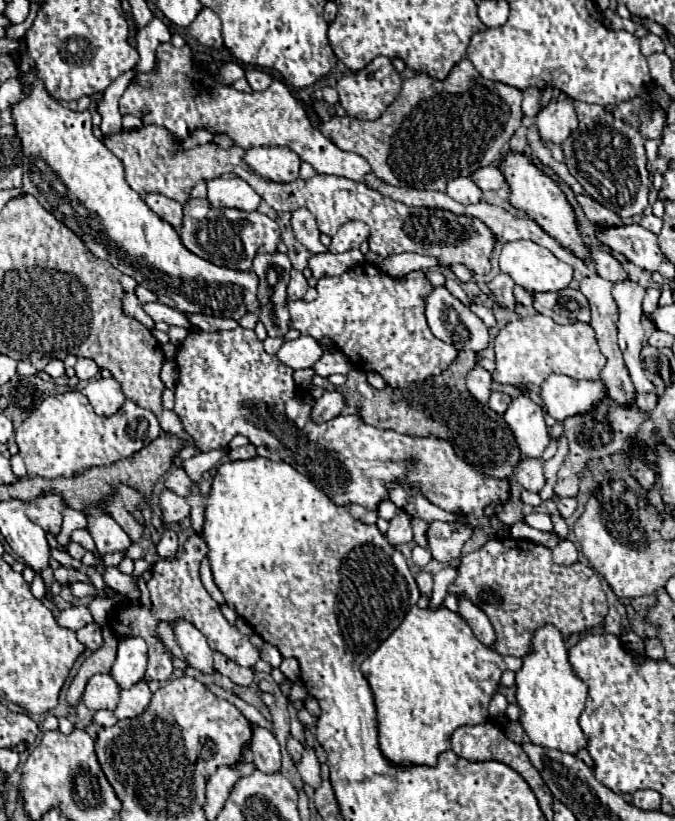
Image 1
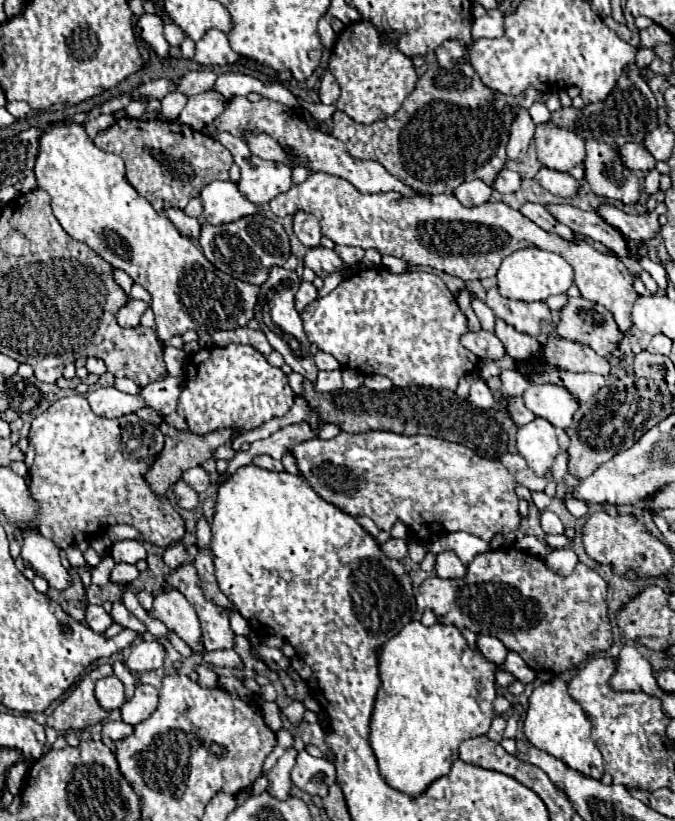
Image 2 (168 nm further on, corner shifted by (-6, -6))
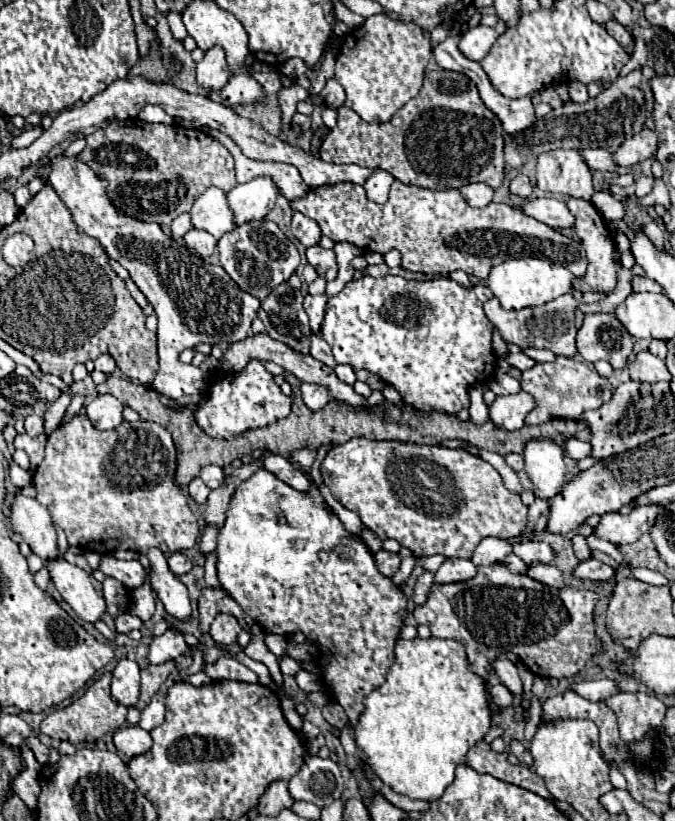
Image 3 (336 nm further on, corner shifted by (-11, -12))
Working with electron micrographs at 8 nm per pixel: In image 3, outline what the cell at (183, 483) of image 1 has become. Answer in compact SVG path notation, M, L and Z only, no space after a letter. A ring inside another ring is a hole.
M209 464L201 470L201 478L203 482L213 490L213 488L219 488L225 480L225 474L223 474L223 468L221 466L215 466L215 464Z

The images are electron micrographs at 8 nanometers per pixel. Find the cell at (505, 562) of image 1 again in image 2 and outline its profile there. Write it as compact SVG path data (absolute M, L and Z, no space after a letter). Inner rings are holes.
M516 546L490 550L478 554L464 578L444 580L426 578L416 594L418 612L432 610L442 624L454 624L458 628L470 628L476 634L492 634L504 642L504 646L522 656L522 660L536 672L566 672L576 668L588 654L608 650L612 644L612 624L608 618L606 582L592 568L578 564L570 578L552 572L542 558L518 550Z

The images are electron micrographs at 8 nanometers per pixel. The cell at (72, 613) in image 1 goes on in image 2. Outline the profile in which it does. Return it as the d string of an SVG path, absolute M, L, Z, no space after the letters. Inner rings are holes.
M88 606L88 608L86 608L84 624L86 624L90 630L102 634L102 632L112 624L112 622L114 622L112 616L106 614L106 610L104 610L102 606Z

